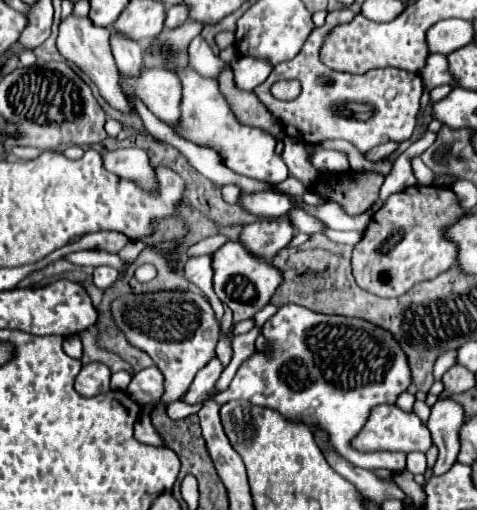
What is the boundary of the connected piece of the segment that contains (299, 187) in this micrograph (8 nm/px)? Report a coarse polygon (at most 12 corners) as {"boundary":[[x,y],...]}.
{"boundary":[[292,176],[275,186],[289,195],[303,197],[307,187]]}

